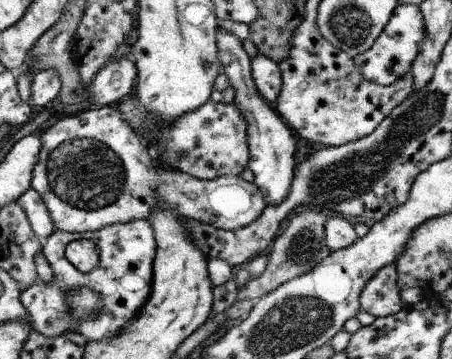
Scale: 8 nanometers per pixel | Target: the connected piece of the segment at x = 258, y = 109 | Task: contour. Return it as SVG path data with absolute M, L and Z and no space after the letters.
M218 31L217 50L220 52L223 65L222 72L229 77L230 85L235 89L234 104L243 113L248 124L247 144L250 154L248 168L254 173L257 186L264 192L266 204L280 205L286 201L294 181L298 137L276 114L274 106L268 104L258 93L251 76L251 58L243 50L243 42L240 38L228 32Z

